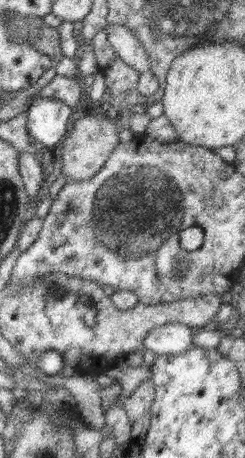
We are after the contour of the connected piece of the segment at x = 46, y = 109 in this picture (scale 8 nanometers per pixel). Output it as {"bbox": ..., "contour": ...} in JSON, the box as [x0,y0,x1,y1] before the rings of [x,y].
{"bbox":[27,98,72,147],"contour":[[[36,98],[31,101],[28,111],[27,131],[42,145],[46,147],[55,147],[61,143],[62,138],[71,128],[72,108],[63,101],[48,98]]]}

